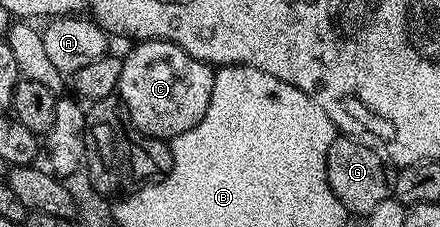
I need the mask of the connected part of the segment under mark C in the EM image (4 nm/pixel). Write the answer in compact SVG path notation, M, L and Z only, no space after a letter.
M143 39L131 47L134 48L127 55L121 56L116 95L130 114L134 128L153 139L167 141L172 141L180 133L188 133L208 109L215 68L192 58L183 47L166 39Z

